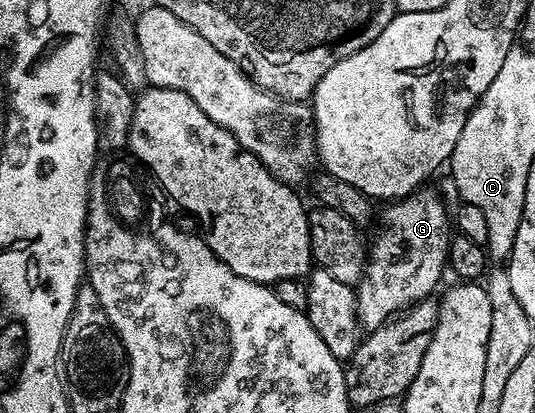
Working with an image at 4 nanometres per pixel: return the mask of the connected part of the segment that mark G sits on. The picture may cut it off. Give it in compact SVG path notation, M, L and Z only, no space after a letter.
M421 187L408 197L385 204L379 210L380 230L366 249L364 276L355 286L356 314L360 328L371 331L391 317L409 309L417 301L433 296L440 276L446 273L450 240L450 209L429 187Z

